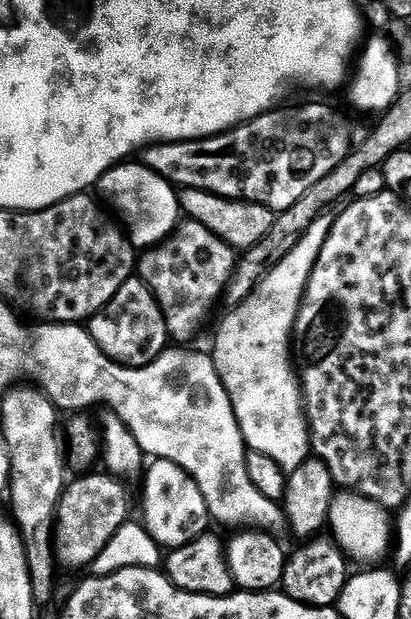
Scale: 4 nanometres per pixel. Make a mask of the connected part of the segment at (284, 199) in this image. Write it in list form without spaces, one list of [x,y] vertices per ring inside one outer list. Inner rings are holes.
[[[311,102],[308,106],[283,109],[287,108],[276,108],[267,114],[259,114],[258,117],[248,117],[247,131],[244,134],[231,134],[228,138],[218,138],[218,133],[208,132],[189,138],[167,138],[140,143],[134,147],[134,161],[154,172],[167,184],[196,186],[210,194],[230,196],[232,199],[261,205],[269,212],[285,211],[300,201],[309,188],[325,180],[325,176],[329,176],[329,172],[333,172],[337,164],[347,158],[353,149],[353,141],[351,142],[351,130],[347,127],[346,120],[331,106]]]

